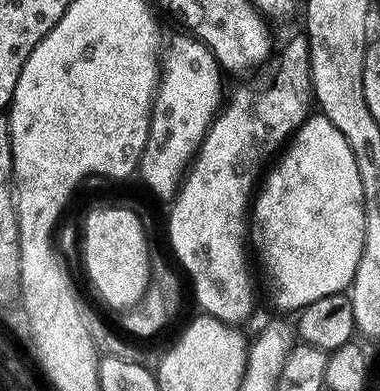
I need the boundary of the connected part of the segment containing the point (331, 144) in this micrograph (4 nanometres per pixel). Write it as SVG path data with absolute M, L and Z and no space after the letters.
M314 113L307 117L281 155L282 160L274 168L269 168L270 176L268 171L266 184L264 179L252 203L252 243L258 246L275 305L282 311L297 313L312 305L312 301L343 294L351 286L364 249L364 192L348 141L324 114Z

